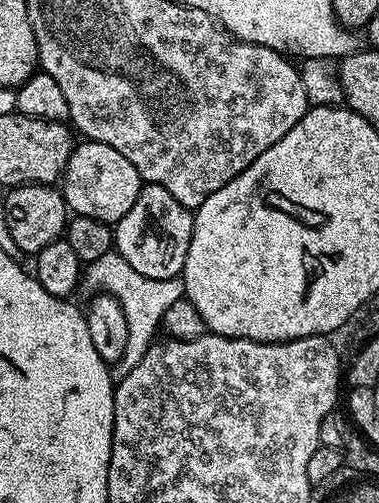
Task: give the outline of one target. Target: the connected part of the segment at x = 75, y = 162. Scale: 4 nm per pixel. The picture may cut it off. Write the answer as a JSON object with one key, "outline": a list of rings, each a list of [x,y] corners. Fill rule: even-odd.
{"outline":[[[89,141],[79,142],[75,146],[60,180],[60,190],[66,198],[66,206],[74,215],[96,217],[96,221],[111,225],[121,224],[124,213],[136,205],[136,197],[143,186],[144,181],[140,173],[136,173],[136,165],[132,165],[124,153],[116,153],[112,145]]]}

